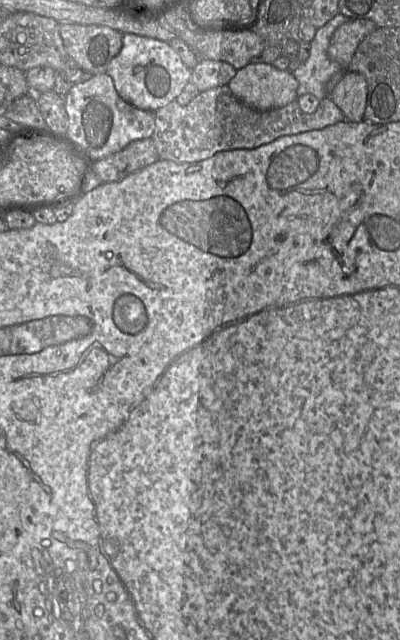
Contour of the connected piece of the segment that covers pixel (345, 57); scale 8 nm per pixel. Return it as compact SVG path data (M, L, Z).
M368 19L348 20L340 25L333 33L327 50L330 60L347 71L358 45L376 28L376 24Z

